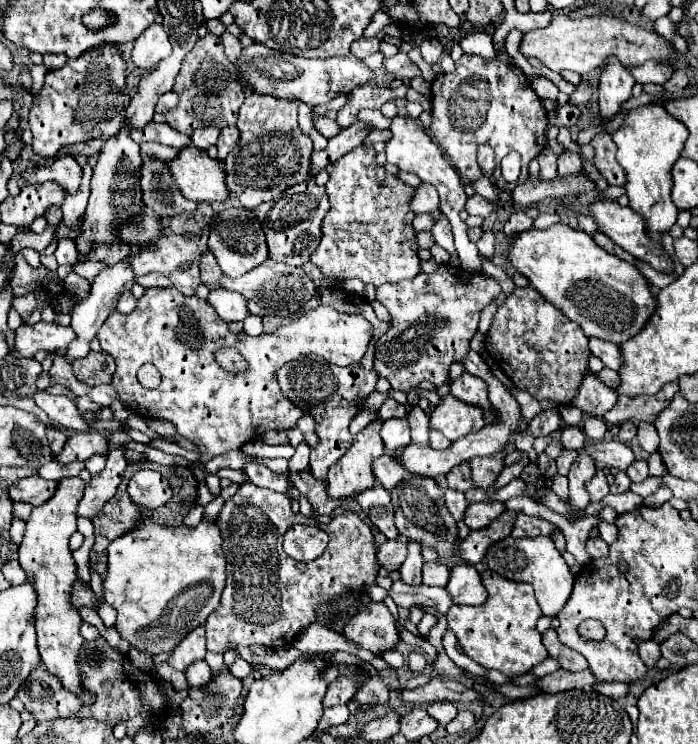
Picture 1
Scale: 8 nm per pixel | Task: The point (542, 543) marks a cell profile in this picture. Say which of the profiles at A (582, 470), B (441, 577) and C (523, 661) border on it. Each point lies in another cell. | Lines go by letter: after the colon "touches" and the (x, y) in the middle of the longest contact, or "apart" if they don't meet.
A: apart
B: apart
C: touches (518, 581)

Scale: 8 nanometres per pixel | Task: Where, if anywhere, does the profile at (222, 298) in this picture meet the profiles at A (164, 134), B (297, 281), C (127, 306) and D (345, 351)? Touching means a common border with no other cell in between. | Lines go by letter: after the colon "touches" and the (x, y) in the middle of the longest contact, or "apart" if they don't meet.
A: apart
B: touches (240, 294)
C: apart
D: touches (215, 312)

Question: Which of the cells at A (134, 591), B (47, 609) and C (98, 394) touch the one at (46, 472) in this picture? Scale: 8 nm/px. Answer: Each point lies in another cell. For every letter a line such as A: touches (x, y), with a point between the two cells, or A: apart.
A: apart
B: touches (68, 477)
C: apart

